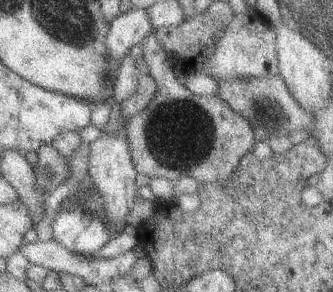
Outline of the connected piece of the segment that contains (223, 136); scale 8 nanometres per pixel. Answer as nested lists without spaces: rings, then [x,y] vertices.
[[[154,33],[141,41],[142,58],[156,83],[156,92],[143,111],[124,125],[128,152],[136,173],[149,178],[176,180],[189,176],[198,182],[225,186],[240,159],[252,150],[254,131],[249,122],[215,96],[198,96],[173,76],[173,66]]]

